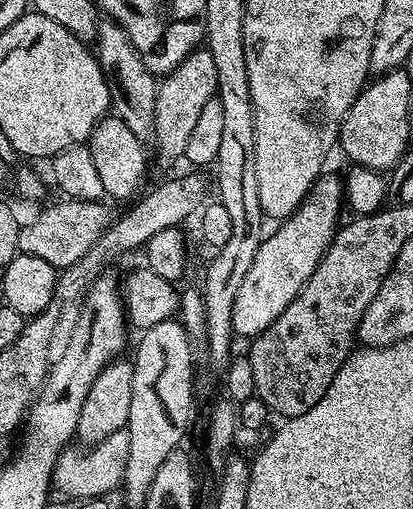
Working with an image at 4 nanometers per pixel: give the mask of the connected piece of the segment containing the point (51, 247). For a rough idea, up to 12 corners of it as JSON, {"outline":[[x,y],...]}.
{"outline":[[63,198],[20,229],[19,252],[72,266],[104,234],[102,201]]}

